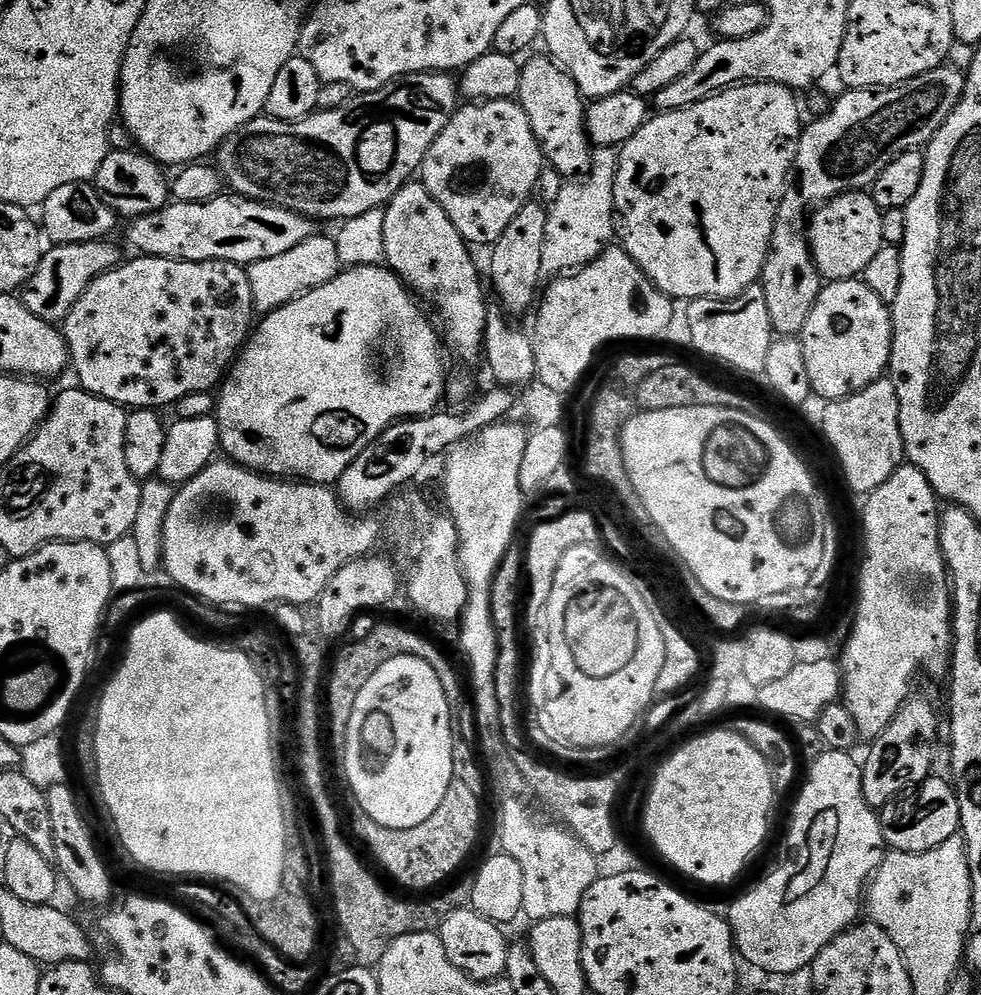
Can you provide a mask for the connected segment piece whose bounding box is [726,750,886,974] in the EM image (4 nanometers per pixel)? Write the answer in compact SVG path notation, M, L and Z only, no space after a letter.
M831 750L821 751L821 756L812 764L812 769L808 772L808 781L799 789L800 797L796 800L796 805L792 808L792 825L788 828L788 844L792 848L796 848L796 853L792 856L792 864L784 864L781 868L776 868L769 874L765 880L760 880L753 886L749 892L744 892L726 911L726 919L728 925L732 928L732 938L736 941L737 953L747 963L754 966L762 967L766 972L774 974L790 974L794 971L802 971L811 966L818 958L818 954L822 954L822 950L834 938L838 938L838 934L842 934L846 929L857 923L862 916L862 905L866 900L866 889L876 874L876 867L884 861L886 855L886 845L884 835L882 834L882 826L880 825L880 817L877 809L867 804L866 798L863 797L861 765L855 760L852 752L833 752Z

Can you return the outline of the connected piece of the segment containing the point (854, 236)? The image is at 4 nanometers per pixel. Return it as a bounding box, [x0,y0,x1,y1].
[808,191,885,281]

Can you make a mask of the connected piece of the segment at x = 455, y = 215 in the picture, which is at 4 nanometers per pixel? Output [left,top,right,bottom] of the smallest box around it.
[419,99,546,246]

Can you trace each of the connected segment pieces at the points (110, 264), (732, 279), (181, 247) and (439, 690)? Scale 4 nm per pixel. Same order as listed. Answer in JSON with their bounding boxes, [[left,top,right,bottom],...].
[[22,238,122,325],[614,82,802,302],[128,194,318,266],[342,656,454,830]]

